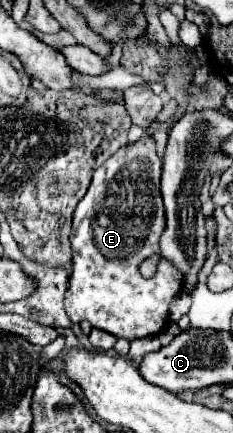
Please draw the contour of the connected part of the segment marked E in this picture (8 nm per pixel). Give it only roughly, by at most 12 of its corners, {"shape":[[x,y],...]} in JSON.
{"shape":[[151,135],[93,173],[73,213],[73,323],[159,335],[181,275],[159,255]]}

